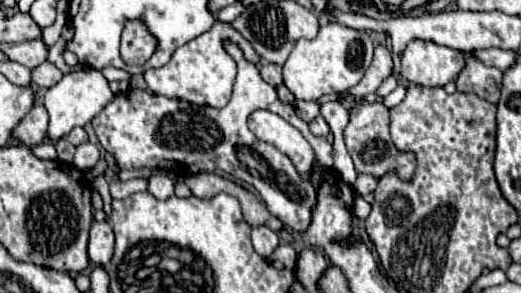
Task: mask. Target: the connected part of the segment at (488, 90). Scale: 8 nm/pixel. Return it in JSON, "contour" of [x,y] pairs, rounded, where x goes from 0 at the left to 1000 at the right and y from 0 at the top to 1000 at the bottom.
{"contour":[[[896,198],[893,232],[877,259],[877,307],[908,314],[908,321],[931,334],[935,348],[954,355],[958,314],[962,314],[962,266],[965,266],[962,239],[931,225],[912,198]]]}

